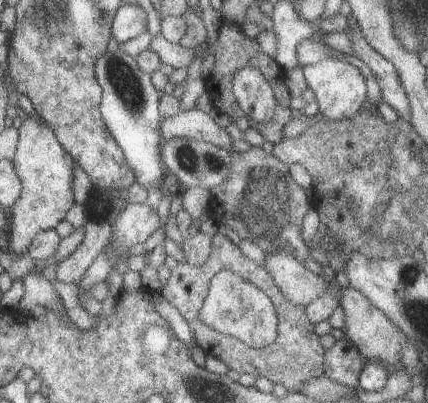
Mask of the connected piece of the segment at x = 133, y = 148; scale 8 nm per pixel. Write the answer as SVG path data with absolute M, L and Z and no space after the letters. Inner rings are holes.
M118 47L117 49L114 49L114 51L106 51L102 57L99 57L96 60L96 63L94 63L94 77L96 81L99 83L101 87L101 98L99 101L99 112L100 117L102 118L102 123L106 126L106 131L109 131L109 134L112 136L112 139L116 142L116 145L120 147L120 151L122 151L124 156L124 161L126 162L126 165L132 170L132 173L134 174L134 181L138 183L138 185L141 185L144 187L144 189L148 189L148 187L159 187L162 191L164 191L161 186L164 186L163 178L166 174L166 169L163 167L163 164L160 161L160 146L162 143L164 143L164 138L162 135L160 135L160 117L159 113L157 111L157 105L160 99L160 93L158 93L158 89L152 84L152 75L144 73L134 61L134 58L130 55L127 55Z

